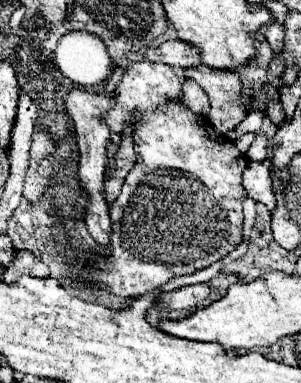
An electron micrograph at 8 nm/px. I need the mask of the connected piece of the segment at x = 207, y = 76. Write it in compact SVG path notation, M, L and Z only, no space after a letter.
M204 64L188 68L184 70L184 74L186 78L194 78L200 84L200 88L208 94L208 120L214 132L220 136L228 136L228 132L234 130L246 118L246 108L240 100L242 82L238 74L228 70L212 70Z

